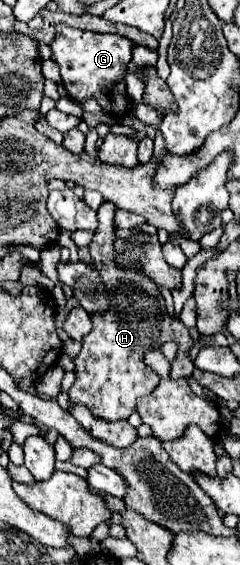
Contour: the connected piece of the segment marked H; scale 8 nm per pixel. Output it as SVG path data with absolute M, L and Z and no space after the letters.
M111 202L101 204L101 208L97 210L99 226L89 246L93 266L101 274L103 286L111 290L111 314L103 314L103 318L91 318L93 330L87 338L81 340L81 352L73 360L75 382L69 388L71 402L87 406L95 418L107 422L127 420L135 412L137 400L157 388L159 376L143 364L143 354L147 348L157 348L165 342L177 344L177 356L170 371L171 379L187 377L195 368L194 363L189 360L189 350L193 346L189 330L181 320L167 314L165 300L159 294L159 286L155 286L151 278L143 278L143 274L137 272L121 270L115 266L115 262L111 262L111 258L115 258L113 214L115 206Z

